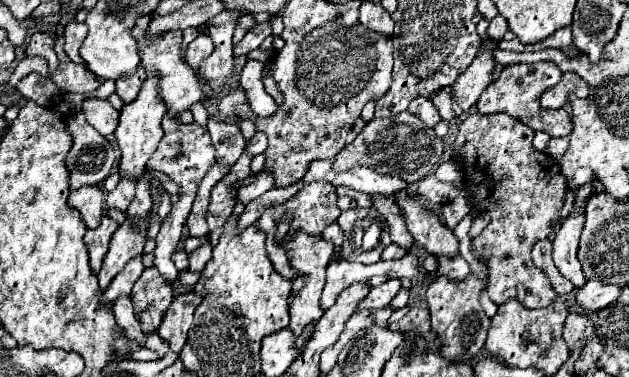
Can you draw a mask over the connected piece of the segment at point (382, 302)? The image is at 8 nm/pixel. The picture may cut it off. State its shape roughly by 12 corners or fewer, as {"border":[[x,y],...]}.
{"border":[[389,279],[373,287],[359,309],[383,309],[401,289],[401,281]]}

